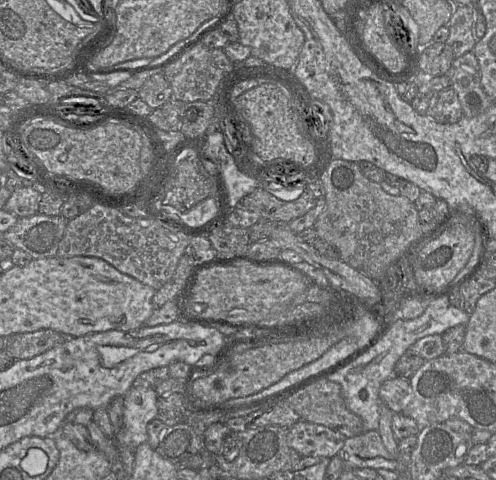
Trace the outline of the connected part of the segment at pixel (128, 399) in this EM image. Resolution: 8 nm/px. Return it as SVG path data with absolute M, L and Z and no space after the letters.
M132 386L124 395L123 426L114 435L115 445L133 445L134 447L147 442L148 423L157 416L158 396L152 387Z

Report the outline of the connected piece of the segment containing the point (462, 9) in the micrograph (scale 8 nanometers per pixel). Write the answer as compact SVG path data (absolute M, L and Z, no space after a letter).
M454 5L454 12L447 24L450 34L445 42L453 52L454 59L472 51L476 44L474 23L477 16L476 5Z

